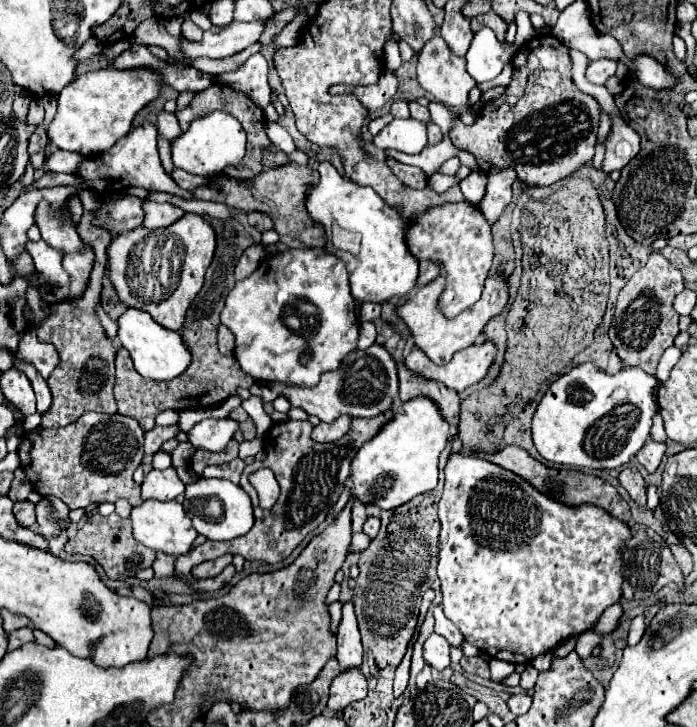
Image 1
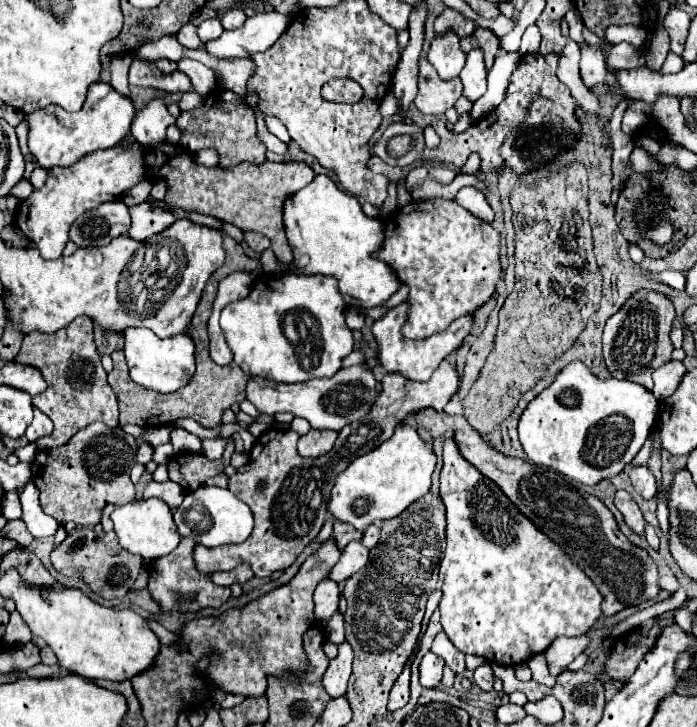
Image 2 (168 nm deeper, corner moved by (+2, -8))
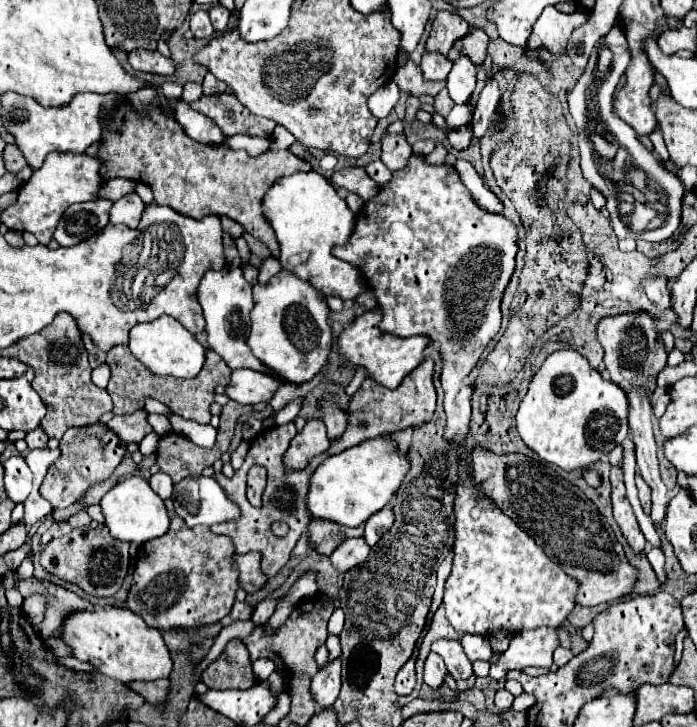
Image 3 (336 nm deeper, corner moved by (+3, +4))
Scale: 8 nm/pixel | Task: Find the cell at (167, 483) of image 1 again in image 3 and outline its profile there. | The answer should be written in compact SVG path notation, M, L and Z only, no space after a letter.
M158 472L158 474L154 474L154 476L150 478L150 486L152 486L152 490L154 490L162 500L170 498L170 496L172 496L172 490L174 490L174 482L170 480L168 474L162 474L162 472Z

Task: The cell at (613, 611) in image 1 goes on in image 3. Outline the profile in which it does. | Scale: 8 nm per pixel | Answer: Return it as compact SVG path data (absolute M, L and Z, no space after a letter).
M536 628L518 632L500 660L490 666L490 676L500 680L508 670L523 670L528 666L550 668L552 652L558 648L556 628Z

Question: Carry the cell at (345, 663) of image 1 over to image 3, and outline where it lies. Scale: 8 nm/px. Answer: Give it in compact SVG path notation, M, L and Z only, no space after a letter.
M334 660L318 670L318 674L312 678L310 692L318 704L318 710L326 710L334 704L340 692L340 660Z

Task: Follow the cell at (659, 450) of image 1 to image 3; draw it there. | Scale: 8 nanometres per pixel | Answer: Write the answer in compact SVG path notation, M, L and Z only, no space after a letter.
M636 476L636 486L638 486L638 498L640 498L640 504L644 508L646 514L650 514L650 488L648 484L642 480L642 476Z

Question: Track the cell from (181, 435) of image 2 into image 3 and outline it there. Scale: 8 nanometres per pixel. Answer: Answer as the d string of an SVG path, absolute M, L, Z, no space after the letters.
M148 414L148 424L150 424L152 430L154 430L156 434L160 434L160 436L164 436L164 432L170 430L170 422L168 422L168 418L162 416L162 414Z

